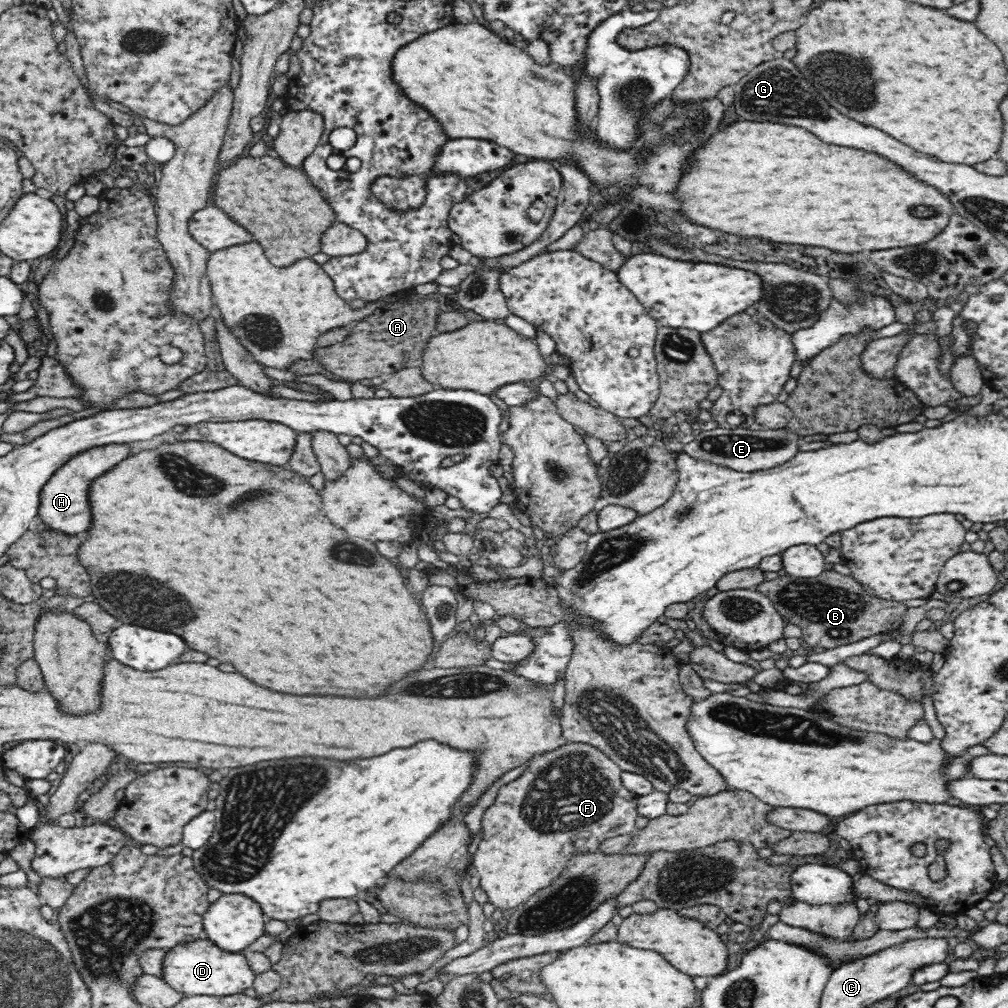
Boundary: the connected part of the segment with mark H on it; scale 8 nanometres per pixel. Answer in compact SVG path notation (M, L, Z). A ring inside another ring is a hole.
M112 443L83 450L72 456L58 471L50 476L48 482L40 489L37 515L42 522L51 529L56 529L64 534L78 534L88 528L90 510L88 510L88 486L98 474L110 470L127 456L130 456L130 443Z

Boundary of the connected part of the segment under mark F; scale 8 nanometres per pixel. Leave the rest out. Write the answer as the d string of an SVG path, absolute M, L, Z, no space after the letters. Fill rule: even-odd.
M570 742L540 754L522 776L502 784L492 804L482 812L482 836L471 856L476 884L486 891L489 902L508 913L538 890L550 886L572 856L594 853L604 840L631 834L637 828L640 796L622 787L621 774L619 766L598 747Z

